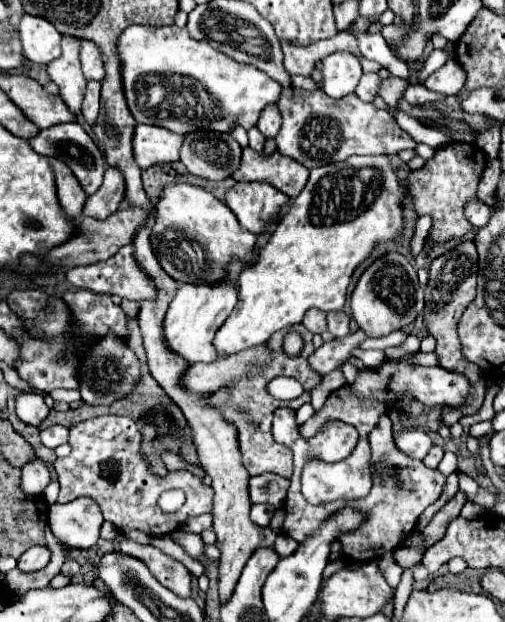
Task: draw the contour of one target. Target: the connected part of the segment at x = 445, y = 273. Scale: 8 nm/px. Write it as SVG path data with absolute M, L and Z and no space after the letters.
M462 241L458 247L436 257L430 265L430 279L428 279L428 287L426 287L424 323L426 323L428 333L436 339L438 365L442 369L458 371L458 373L466 375L466 379L472 383L472 389L470 389L470 395L466 397L466 403L462 403L460 407L448 407L446 405L442 409L442 417L448 425L458 423L460 417L464 417L464 415L478 413L478 409L482 407L482 401L484 401L484 391L486 391L482 371L476 365L468 363L460 355L460 339L456 335L456 321L460 321L464 309L470 305L470 301L476 295L476 275L478 275L478 253L476 253L476 247L472 241Z

